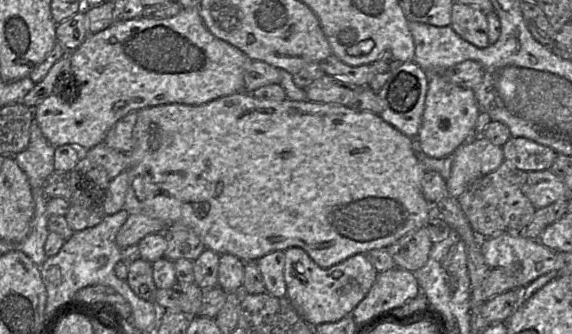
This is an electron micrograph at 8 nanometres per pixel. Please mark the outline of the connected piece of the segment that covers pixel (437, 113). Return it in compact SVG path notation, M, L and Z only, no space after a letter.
M439 72L429 74L422 123L414 140L417 140L422 153L439 159L454 153L460 145L472 138L480 110L472 89L447 81Z

